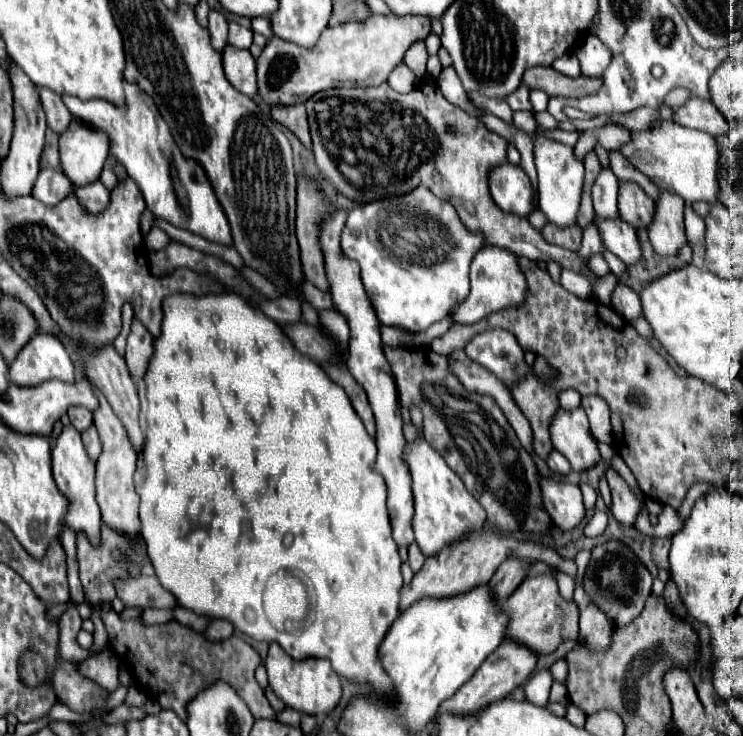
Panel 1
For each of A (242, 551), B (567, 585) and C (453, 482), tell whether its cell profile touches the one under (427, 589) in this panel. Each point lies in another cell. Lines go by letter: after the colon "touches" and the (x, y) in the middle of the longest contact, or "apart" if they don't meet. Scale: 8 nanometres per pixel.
A: touches (399, 598)
B: touches (565, 573)
C: touches (456, 541)

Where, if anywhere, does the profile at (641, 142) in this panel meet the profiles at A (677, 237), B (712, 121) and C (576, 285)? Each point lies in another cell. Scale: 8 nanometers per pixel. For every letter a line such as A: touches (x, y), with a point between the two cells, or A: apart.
A: touches (674, 193)
B: touches (694, 129)
C: apart

